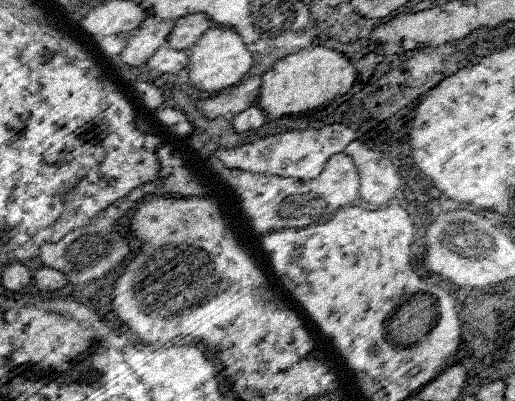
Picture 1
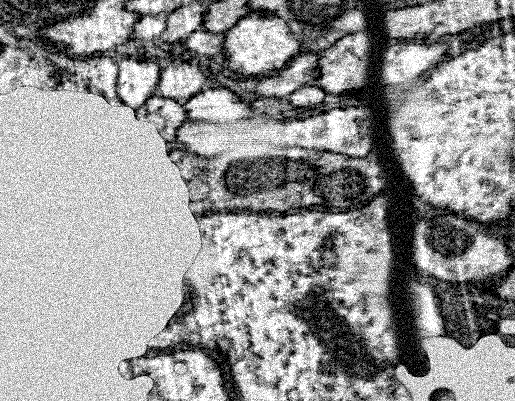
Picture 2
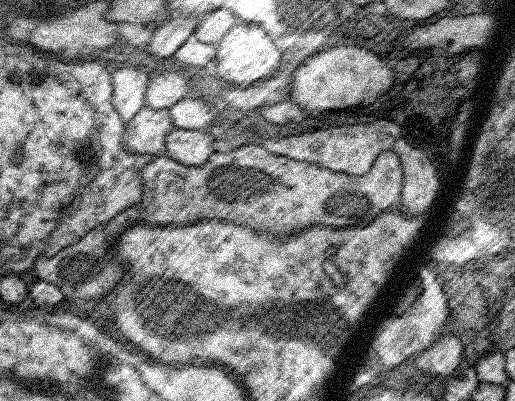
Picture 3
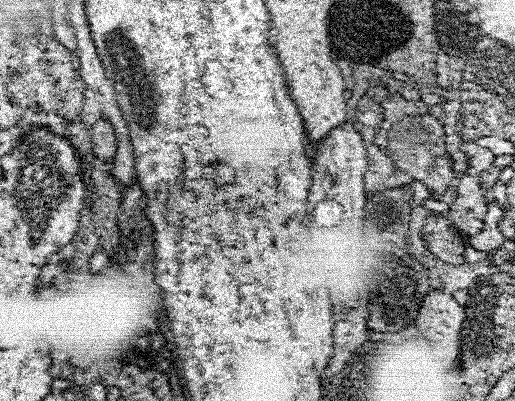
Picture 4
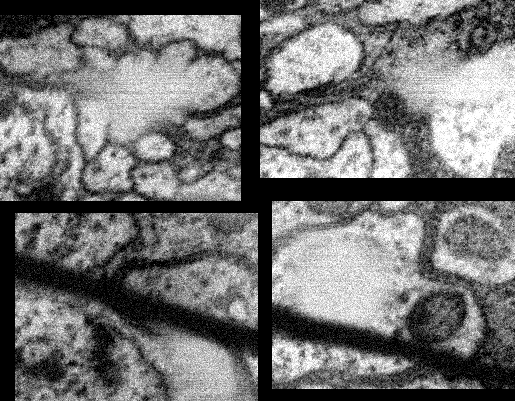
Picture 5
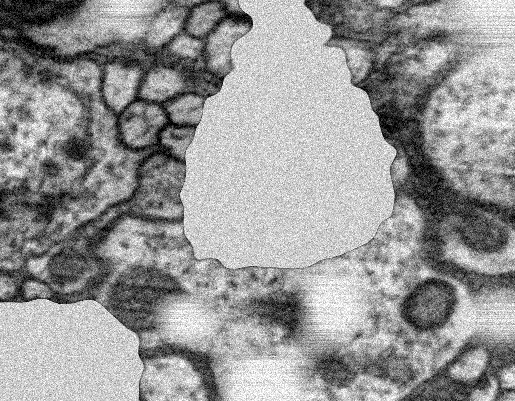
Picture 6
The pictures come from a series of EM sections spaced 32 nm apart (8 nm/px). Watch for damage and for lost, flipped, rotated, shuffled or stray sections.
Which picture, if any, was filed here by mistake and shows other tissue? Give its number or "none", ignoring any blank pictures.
4

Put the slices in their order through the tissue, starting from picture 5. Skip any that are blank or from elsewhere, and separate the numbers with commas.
5, 3, 1, 6, 2

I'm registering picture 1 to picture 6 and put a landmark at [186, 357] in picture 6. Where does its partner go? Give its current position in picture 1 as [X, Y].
[196, 349]

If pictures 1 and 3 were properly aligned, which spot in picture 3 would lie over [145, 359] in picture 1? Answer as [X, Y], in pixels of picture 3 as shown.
[163, 377]

